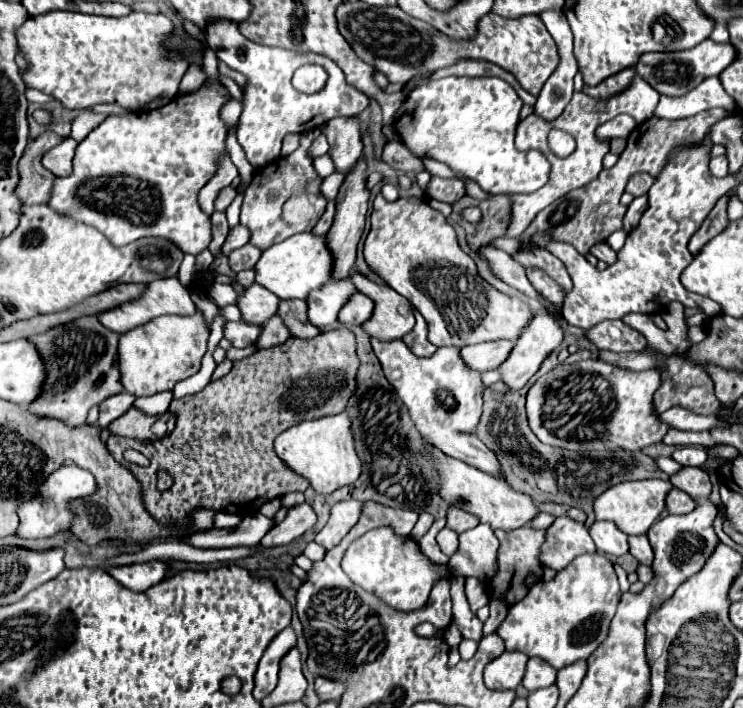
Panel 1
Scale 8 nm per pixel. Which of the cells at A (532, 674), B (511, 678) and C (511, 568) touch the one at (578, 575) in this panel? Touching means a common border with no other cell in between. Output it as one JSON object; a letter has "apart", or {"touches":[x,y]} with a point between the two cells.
{"A":{"touches":[544,660]},"B":{"touches":[518,650]},"C":{"touches":[521,599]}}

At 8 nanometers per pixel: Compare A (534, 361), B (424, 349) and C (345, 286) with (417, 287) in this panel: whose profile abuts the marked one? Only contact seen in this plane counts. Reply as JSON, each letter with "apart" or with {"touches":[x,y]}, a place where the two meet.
{"A":{"touches":[523,328]},"B":{"touches":[426,327]},"C":"apart"}

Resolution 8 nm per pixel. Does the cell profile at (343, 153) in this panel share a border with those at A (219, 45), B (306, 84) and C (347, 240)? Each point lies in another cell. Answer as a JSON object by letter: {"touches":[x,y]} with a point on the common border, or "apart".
{"A":{"touches":[338,117]},"B":"apart","C":{"touches":[354,166]}}

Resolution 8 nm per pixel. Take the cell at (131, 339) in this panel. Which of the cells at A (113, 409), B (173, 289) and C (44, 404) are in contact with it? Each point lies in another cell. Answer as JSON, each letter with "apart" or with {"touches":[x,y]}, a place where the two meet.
{"A":{"touches":[129,393]},"B":{"touches":[158,316]},"C":{"touches":[117,364]}}

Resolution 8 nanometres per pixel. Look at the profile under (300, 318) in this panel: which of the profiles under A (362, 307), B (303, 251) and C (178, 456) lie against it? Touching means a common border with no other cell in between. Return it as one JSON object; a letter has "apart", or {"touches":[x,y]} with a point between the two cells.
{"A":"apart","B":{"touches":[293,298]},"C":{"touches":[306,338]}}

